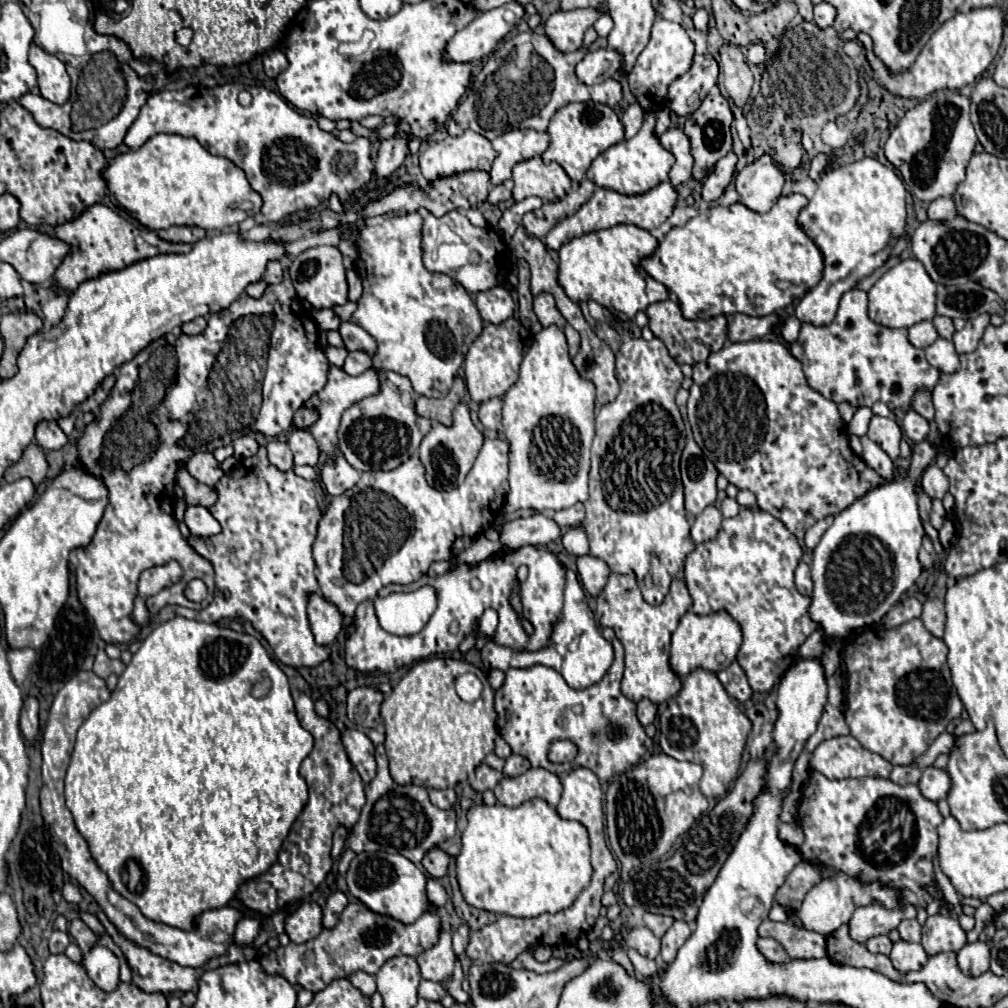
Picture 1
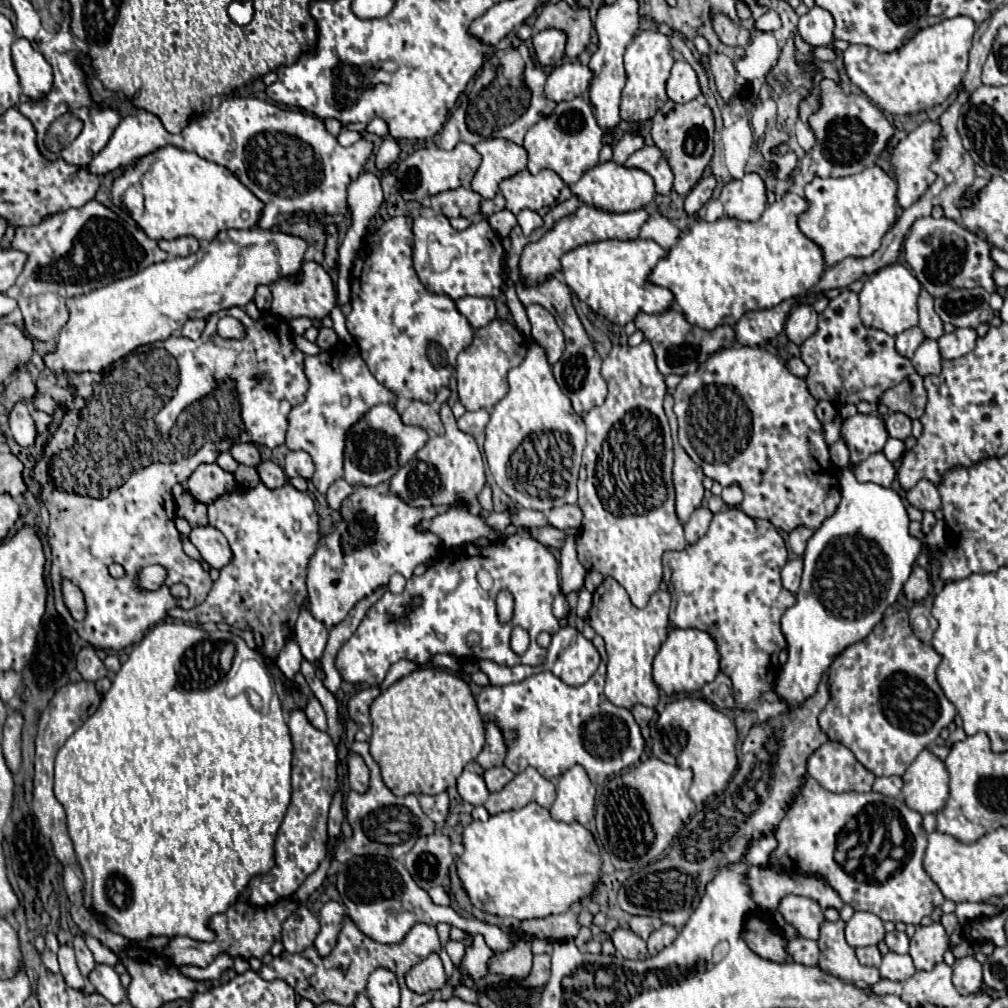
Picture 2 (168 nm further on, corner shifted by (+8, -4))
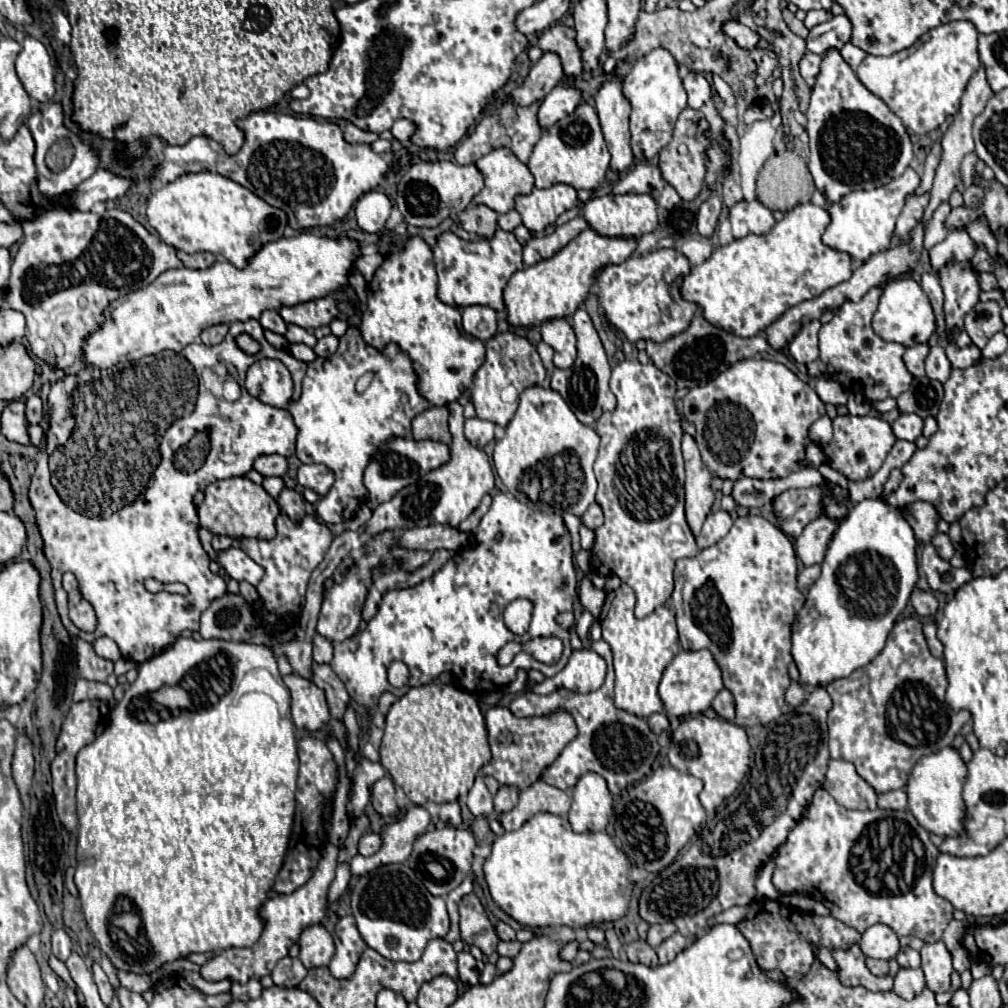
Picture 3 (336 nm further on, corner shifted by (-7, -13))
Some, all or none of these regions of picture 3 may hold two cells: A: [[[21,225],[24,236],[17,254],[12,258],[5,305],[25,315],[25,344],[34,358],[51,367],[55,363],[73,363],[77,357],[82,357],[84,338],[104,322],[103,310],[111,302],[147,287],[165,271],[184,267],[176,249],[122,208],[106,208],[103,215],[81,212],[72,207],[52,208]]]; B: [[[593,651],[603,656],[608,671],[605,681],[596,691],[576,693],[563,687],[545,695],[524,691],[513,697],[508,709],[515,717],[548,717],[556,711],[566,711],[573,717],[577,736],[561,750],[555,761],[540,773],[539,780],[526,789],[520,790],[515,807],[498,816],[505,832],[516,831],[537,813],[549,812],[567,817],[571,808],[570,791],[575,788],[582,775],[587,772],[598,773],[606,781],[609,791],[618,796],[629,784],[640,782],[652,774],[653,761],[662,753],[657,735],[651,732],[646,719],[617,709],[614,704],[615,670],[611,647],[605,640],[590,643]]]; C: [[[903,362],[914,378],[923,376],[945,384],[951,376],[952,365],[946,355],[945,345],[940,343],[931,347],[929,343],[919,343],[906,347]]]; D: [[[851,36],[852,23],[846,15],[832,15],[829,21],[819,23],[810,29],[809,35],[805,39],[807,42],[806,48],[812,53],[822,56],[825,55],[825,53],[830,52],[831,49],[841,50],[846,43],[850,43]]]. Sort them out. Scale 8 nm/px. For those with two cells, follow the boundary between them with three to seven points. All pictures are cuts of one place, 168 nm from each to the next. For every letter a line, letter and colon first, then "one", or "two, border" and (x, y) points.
A: one
B: two, border (540, 777), (545, 782), (568, 792)
C: two, border (931, 347), (924, 360), (926, 375)
D: one

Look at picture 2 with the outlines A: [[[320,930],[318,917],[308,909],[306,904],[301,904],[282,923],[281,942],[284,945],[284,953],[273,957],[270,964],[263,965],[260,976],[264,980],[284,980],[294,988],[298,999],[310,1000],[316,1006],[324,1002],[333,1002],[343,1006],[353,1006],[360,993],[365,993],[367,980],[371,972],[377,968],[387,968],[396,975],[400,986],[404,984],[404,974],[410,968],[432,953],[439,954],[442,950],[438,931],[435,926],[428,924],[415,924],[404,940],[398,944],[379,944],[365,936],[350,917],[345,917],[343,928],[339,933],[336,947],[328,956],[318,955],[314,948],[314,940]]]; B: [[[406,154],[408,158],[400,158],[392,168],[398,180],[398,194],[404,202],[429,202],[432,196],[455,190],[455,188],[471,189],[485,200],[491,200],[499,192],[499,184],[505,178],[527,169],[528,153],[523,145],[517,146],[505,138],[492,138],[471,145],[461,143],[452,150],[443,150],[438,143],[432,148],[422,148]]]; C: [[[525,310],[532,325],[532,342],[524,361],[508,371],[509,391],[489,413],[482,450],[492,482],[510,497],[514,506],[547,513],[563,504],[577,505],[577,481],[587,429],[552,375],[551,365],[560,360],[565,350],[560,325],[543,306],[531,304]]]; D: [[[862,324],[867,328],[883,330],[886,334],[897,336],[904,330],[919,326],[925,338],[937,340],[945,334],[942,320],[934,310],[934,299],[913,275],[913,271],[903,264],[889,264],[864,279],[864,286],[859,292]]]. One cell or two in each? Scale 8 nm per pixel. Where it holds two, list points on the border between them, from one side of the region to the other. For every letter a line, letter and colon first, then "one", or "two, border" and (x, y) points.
A: two, border (312, 946), (310, 945), (301, 951), (293, 953), (284, 951)
B: two, border (473, 145), (472, 147), (480, 156), (480, 161), (470, 180), (470, 188)
C: two, border (532, 342), (539, 345), (545, 353), (547, 361), (551, 364)
D: two, border (921, 289), (917, 298), (918, 325)

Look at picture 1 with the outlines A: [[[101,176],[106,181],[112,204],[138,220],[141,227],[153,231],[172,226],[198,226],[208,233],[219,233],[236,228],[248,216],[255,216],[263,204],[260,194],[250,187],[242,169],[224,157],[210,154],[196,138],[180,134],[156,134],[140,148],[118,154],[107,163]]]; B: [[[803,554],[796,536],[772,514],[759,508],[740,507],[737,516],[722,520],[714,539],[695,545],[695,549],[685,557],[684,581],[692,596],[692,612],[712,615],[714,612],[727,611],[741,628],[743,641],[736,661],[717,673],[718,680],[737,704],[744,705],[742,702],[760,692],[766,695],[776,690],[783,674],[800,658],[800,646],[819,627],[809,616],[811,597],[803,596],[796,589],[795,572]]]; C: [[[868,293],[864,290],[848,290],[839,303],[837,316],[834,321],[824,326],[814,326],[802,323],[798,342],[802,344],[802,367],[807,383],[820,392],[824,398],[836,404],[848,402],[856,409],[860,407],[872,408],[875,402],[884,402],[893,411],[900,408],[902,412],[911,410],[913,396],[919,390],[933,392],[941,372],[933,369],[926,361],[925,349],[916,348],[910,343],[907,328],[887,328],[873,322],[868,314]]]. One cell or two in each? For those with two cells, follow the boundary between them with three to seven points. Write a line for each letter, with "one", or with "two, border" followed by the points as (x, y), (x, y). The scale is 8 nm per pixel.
A: one
B: two, border (736, 660), (743, 670), (749, 686), (756, 694)
C: one

